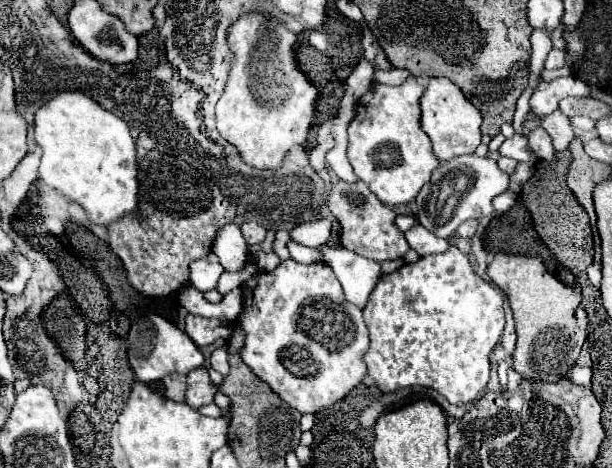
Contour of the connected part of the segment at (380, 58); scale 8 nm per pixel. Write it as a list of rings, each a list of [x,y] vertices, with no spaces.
[[[375,41],[373,45],[375,45],[375,49],[377,49],[377,55],[375,55],[375,59],[371,61],[371,63],[373,63],[373,67],[375,67],[375,69],[383,69],[383,71],[389,71],[389,69],[393,69],[393,65],[387,61],[387,57],[385,57],[383,49],[377,45],[377,41]]]

